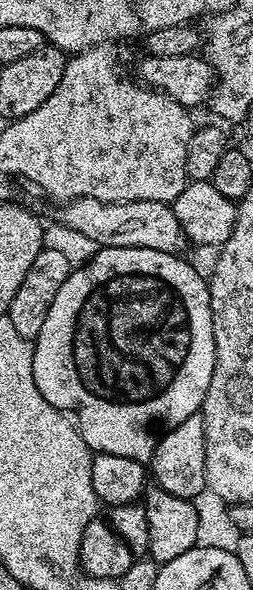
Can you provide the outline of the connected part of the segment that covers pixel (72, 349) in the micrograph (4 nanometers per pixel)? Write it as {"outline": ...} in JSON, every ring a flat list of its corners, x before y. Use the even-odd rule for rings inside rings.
{"outline":[[106,246,98,249,91,261,70,269,67,280,63,280,63,288,59,288,55,300,47,312,47,320,43,329,35,339,33,348,33,375,39,392,43,392,43,400,57,410,64,410,77,423,77,430,90,450,98,454,111,456,127,456,142,464,152,459,157,442,167,430,173,430,187,416,198,413,205,403,207,388,211,384,211,376,215,372,215,336,213,335,213,313,209,303,209,283,206,275,200,274,181,254,159,252,146,246]]}

